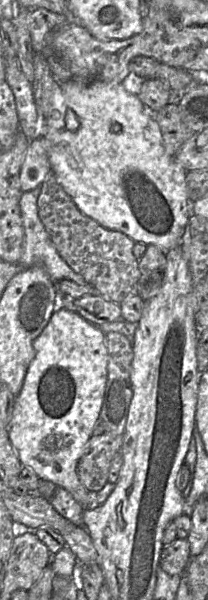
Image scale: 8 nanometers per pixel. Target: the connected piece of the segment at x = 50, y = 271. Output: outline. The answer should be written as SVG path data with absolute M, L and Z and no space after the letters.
M41 187L24 192L20 198L20 213L24 227L23 251L17 264L22 267L39 266L49 277L58 282L67 279L76 284L87 283L59 255L38 213Z

